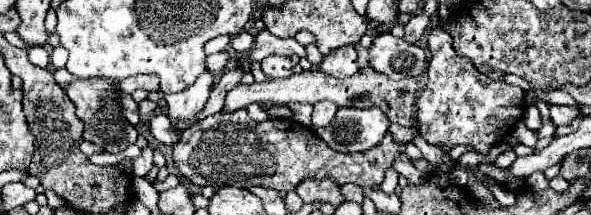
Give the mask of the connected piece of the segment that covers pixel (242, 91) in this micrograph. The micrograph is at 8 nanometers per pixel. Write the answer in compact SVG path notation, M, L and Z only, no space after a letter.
M370 67L360 69L354 77L348 79L336 79L328 77L322 71L302 71L300 75L290 75L282 81L266 81L266 83L252 83L252 85L236 85L228 95L224 103L224 111L232 113L236 109L248 107L250 103L262 103L262 105L288 105L290 101L298 103L318 103L318 101L332 101L338 107L380 107L386 117L392 123L398 123L402 127L414 127L418 129L418 123L414 121L414 101L420 93L420 83L416 79L404 79L404 81L392 81L384 77L382 73L376 73Z

